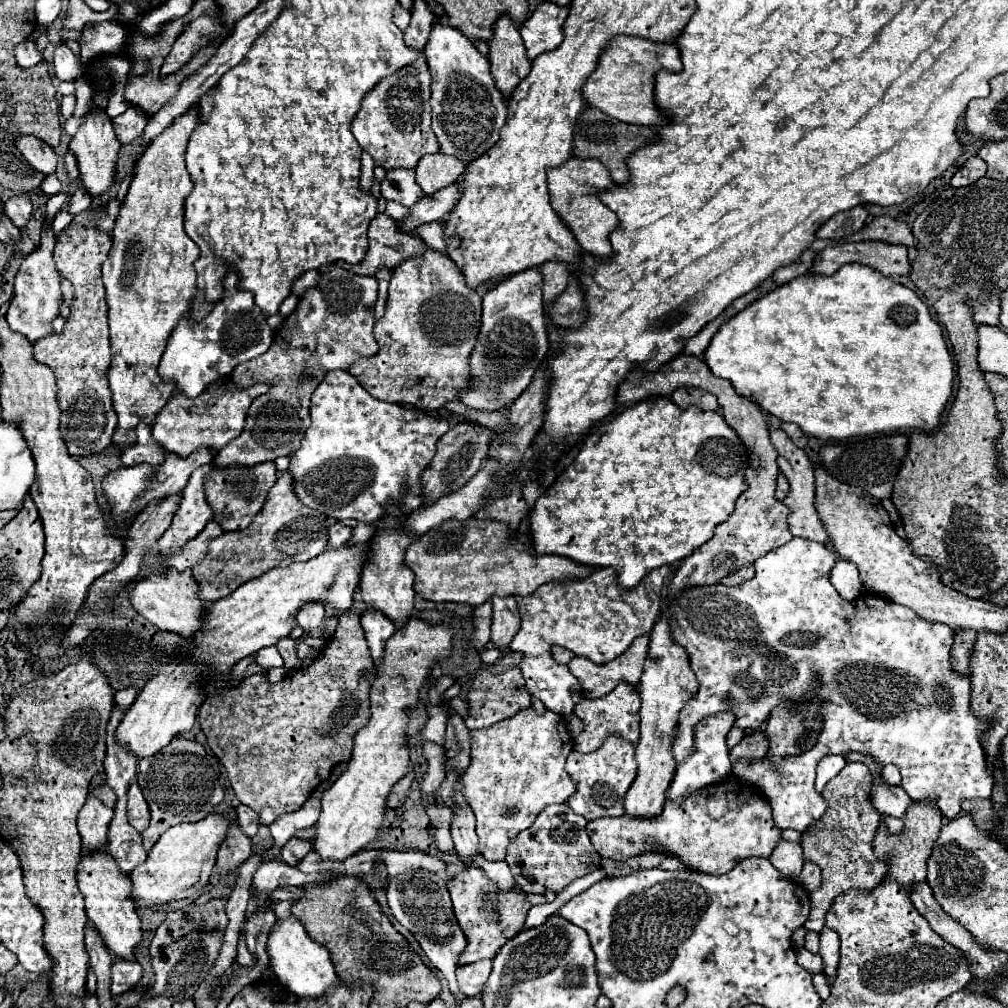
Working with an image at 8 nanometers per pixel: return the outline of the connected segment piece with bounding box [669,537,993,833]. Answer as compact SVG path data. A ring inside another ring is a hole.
M793 537L787 545L755 561L755 577L751 581L737 587L693 587L675 599L671 621L673 637L687 649L699 689L679 715L669 751L677 765L691 757L695 751L697 723L715 713L731 711L735 715L733 727L759 731L775 707L785 703L789 709L805 709L817 699L817 715L823 729L811 751L779 763L777 773L771 773L767 759L737 763L733 769L739 779L757 785L765 793L779 829L803 833L821 819L823 811L827 811L827 801L815 791L815 769L823 757L847 753L871 755L877 763L877 777L887 763L897 765L903 777L903 789L913 801L927 801L933 795L941 815L953 819L959 815L965 799L987 799L993 787L993 775L985 767L985 753L979 743L979 735L987 725L971 711L971 681L955 673L949 663L955 633L947 625L923 621L909 607L895 605L871 591L853 601L845 601L829 581L833 563L835 551L827 545ZM941 687L949 695L949 709L937 705Z

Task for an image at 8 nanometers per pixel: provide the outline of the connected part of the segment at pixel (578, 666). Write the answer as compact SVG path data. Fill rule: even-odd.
M643 635L635 639L625 653L621 653L617 659L605 665L595 665L587 659L575 657L569 663L569 669L583 685L585 697L589 699L603 697L605 693L615 689L617 683L621 681L627 681L631 685L639 683L639 677L643 673L643 661L647 657L647 647L649 647L649 635Z

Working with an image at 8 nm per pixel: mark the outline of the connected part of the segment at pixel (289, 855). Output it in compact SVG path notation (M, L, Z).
M291 837L285 847L281 849L281 859L289 865L295 865L299 859L303 859L311 851L311 843L299 837Z

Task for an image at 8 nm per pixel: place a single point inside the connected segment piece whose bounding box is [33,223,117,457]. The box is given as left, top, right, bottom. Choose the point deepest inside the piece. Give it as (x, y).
(80, 355)

